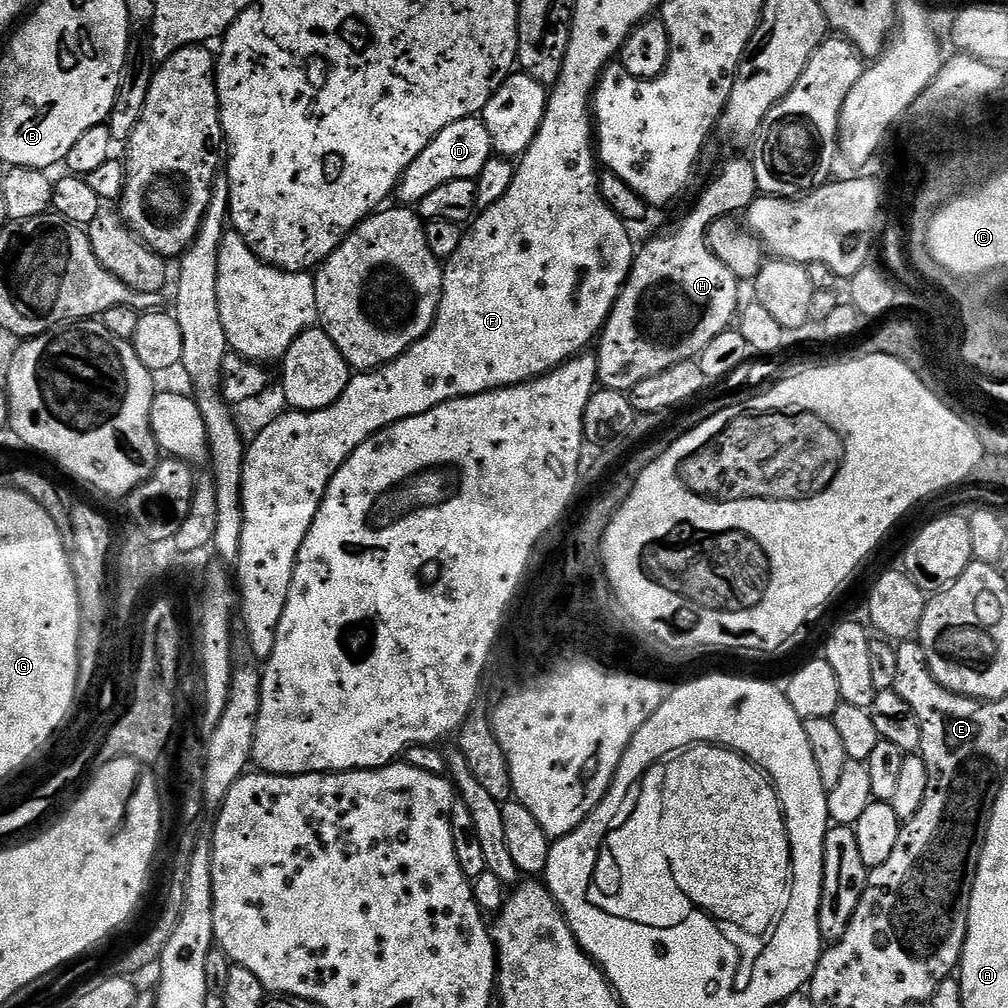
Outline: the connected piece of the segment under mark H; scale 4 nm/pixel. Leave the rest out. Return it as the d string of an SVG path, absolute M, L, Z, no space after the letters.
M751 159L728 160L720 168L720 173L708 184L708 189L696 200L692 213L677 228L656 236L644 249L635 253L628 280L620 290L616 305L608 315L604 331L598 337L600 349L594 352L596 358L596 378L601 388L631 393L638 382L678 366L678 362L696 360L718 338L718 334L733 327L741 307L741 281L715 256L708 244L708 228L715 220L731 217L734 212L743 213L756 201L760 192L756 168Z

